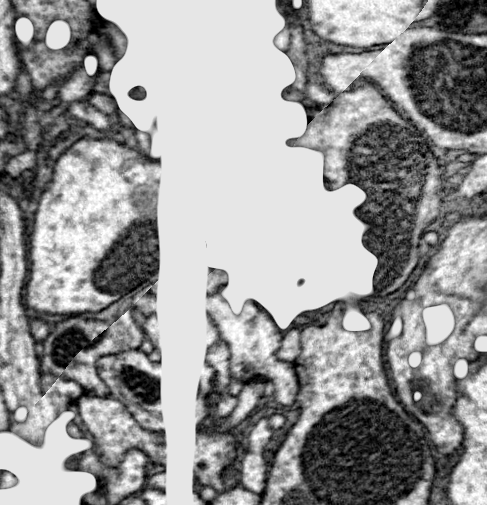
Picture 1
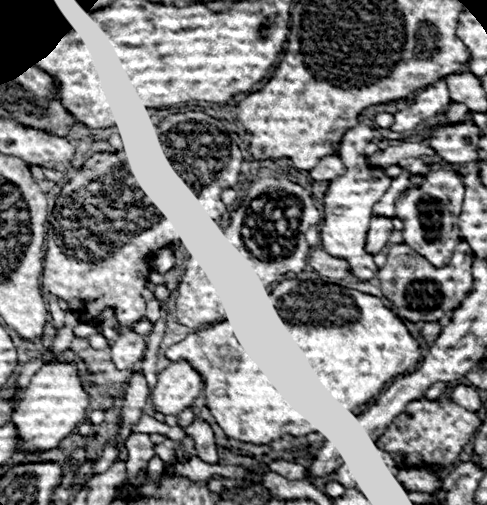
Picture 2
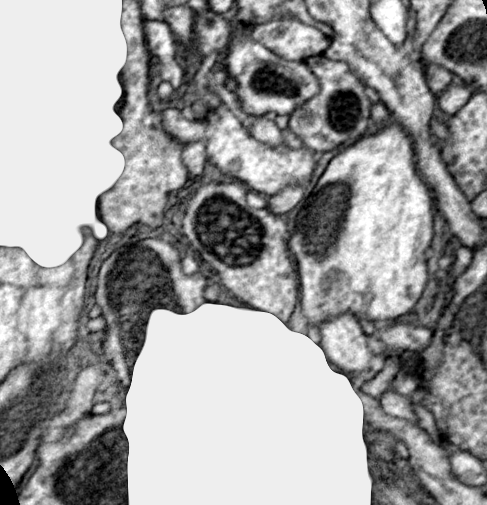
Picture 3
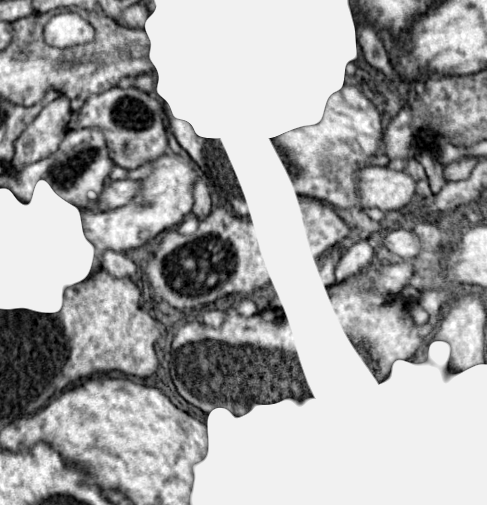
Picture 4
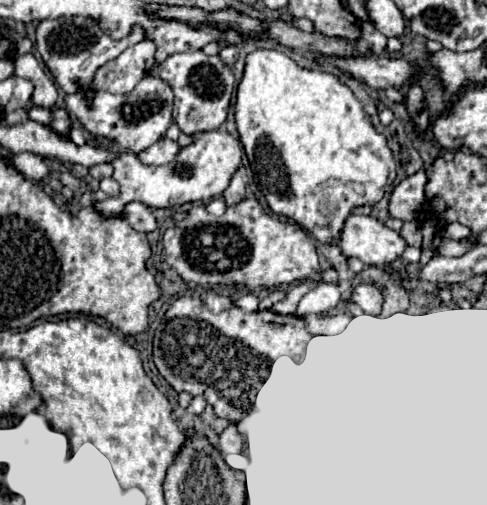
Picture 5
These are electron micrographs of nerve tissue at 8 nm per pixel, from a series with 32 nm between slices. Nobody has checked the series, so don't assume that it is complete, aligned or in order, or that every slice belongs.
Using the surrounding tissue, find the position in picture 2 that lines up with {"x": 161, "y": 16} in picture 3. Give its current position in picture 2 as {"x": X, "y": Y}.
{"x": 455, "y": 95}

